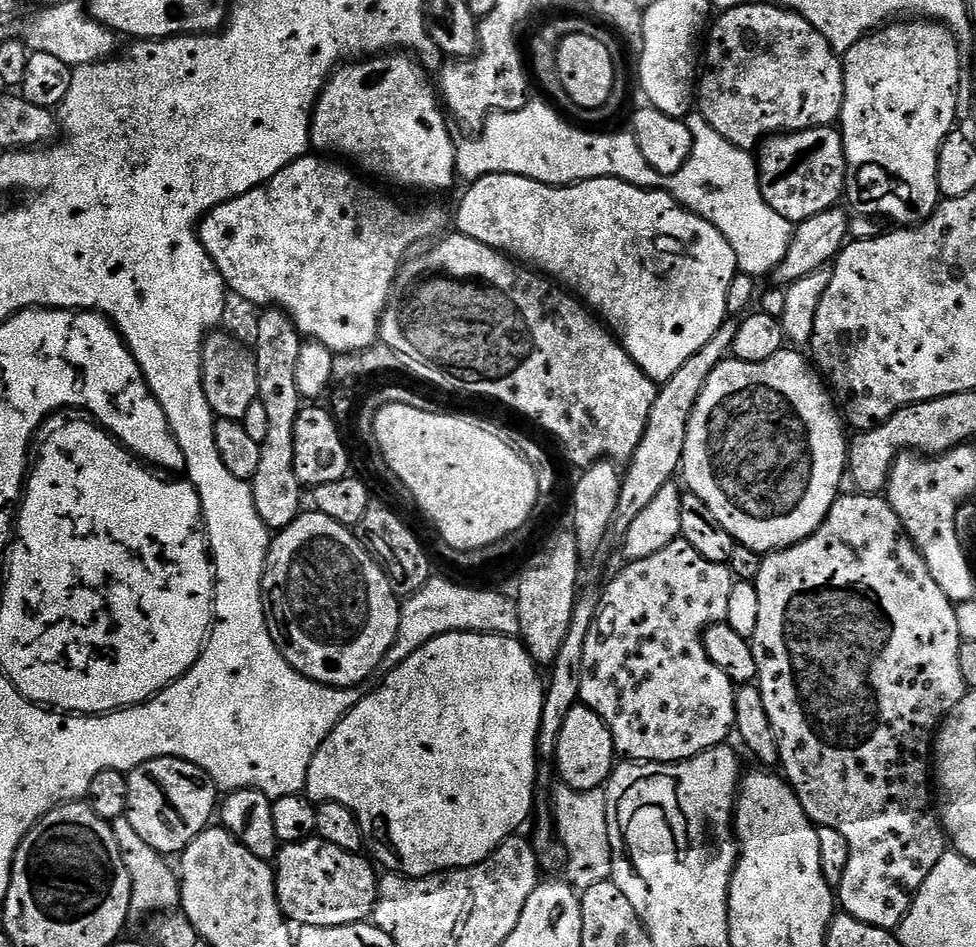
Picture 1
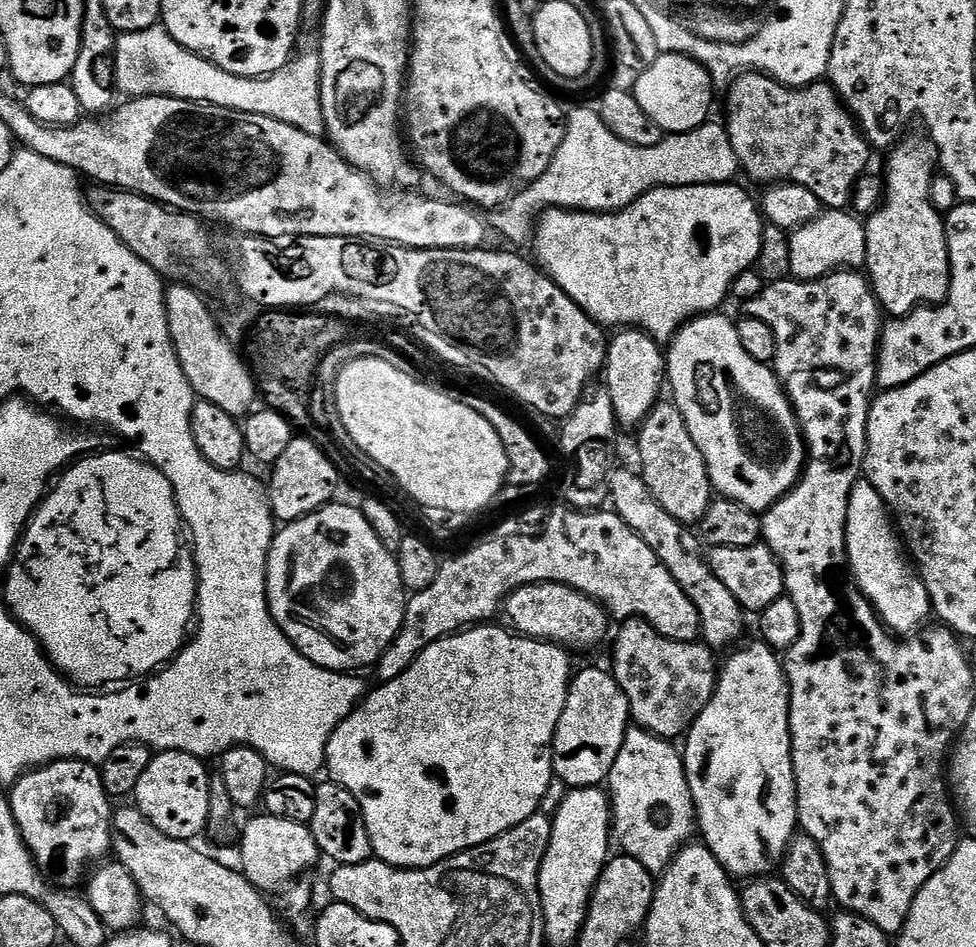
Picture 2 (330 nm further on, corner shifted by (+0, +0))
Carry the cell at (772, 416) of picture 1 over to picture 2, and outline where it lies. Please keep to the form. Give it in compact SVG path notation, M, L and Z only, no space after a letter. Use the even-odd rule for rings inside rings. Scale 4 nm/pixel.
M705 314L691 317L688 323L676 331L676 337L671 340L666 348L666 384L667 387L672 387L673 397L671 396L671 399L674 401L677 410L682 414L682 418L686 418L686 430L690 430L690 438L694 438L694 443L702 450L702 458L706 458L706 466L712 479L713 489L723 499L733 500L741 504L743 508L749 508L752 512L763 514L776 505L800 481L806 463L804 433L800 431L800 419L796 417L796 412L792 409L788 395L784 393L784 387L780 385L780 380L775 371L767 364L754 362L754 358L750 358L750 354L746 354L742 341L738 338L736 324L720 315Z

